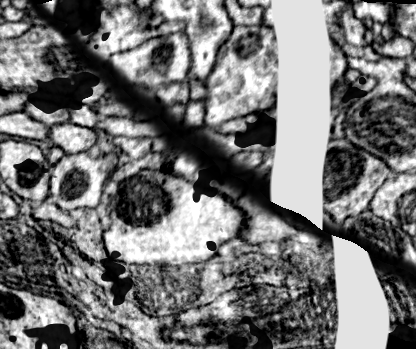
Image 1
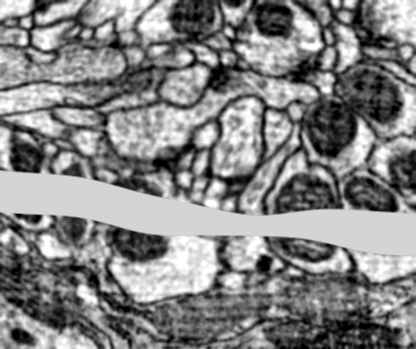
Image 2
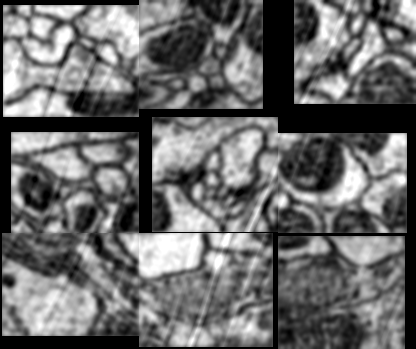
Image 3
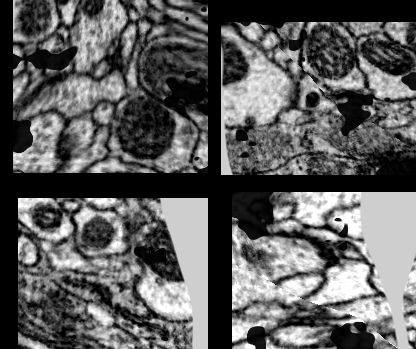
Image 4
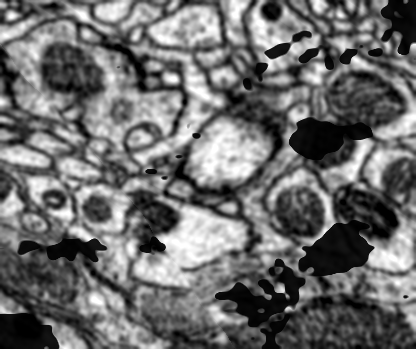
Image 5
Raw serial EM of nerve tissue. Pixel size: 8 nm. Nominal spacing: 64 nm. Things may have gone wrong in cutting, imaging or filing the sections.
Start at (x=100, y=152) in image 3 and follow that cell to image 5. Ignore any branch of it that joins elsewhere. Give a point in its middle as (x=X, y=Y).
(x=45, y=142)

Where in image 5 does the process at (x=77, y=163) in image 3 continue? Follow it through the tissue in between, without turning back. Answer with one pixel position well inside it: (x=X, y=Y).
(x=17, y=154)

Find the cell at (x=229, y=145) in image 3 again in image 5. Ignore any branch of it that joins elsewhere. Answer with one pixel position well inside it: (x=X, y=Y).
(x=232, y=153)

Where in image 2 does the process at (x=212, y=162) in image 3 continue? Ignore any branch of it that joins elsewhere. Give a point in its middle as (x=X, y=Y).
(x=206, y=137)

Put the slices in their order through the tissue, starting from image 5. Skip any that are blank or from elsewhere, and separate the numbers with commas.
5, 1, 4, 2, 3

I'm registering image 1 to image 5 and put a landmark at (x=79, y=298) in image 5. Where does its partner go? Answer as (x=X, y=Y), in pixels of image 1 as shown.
(x=59, y=276)

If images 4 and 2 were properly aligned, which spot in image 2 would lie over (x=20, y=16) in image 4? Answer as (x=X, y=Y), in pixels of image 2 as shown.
(x=179, y=11)

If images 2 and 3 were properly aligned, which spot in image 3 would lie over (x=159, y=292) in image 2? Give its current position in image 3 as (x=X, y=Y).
(x=160, y=268)

